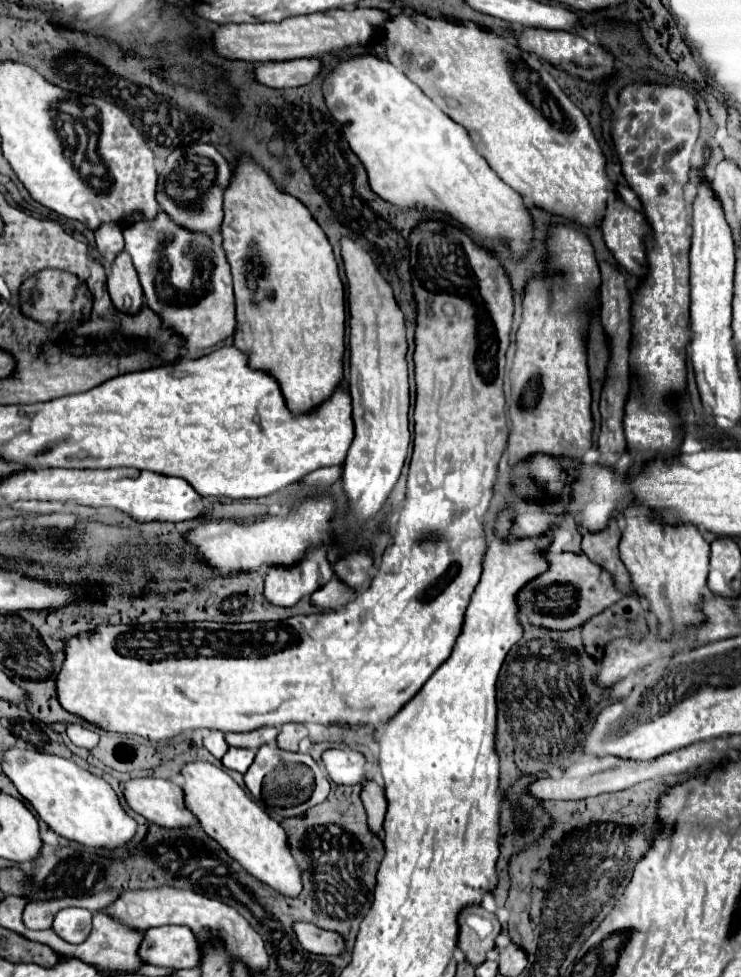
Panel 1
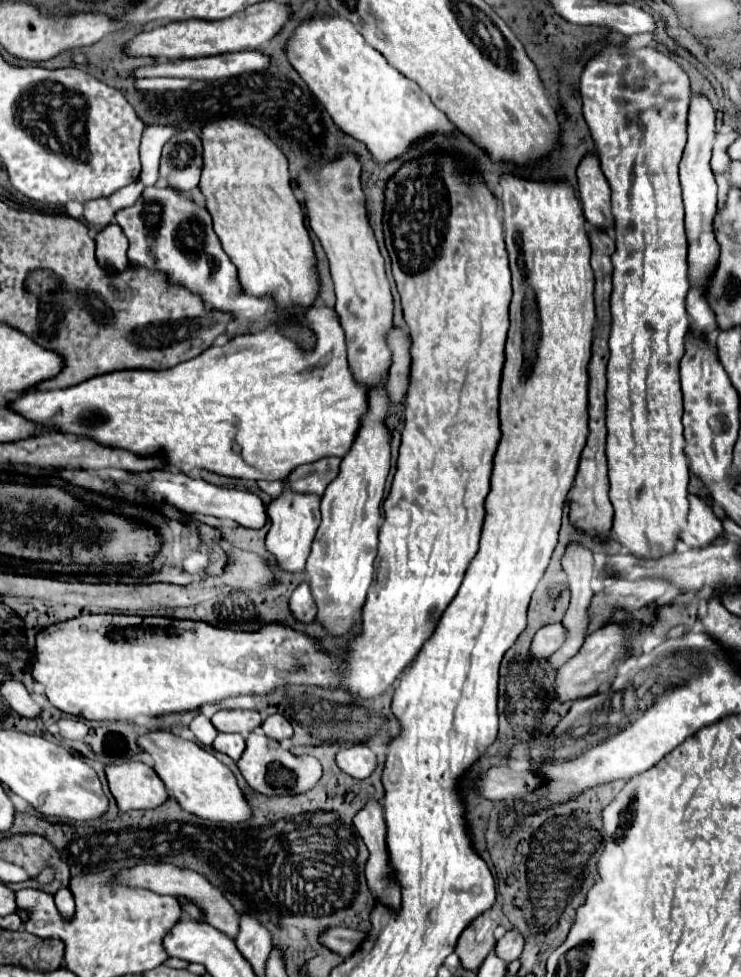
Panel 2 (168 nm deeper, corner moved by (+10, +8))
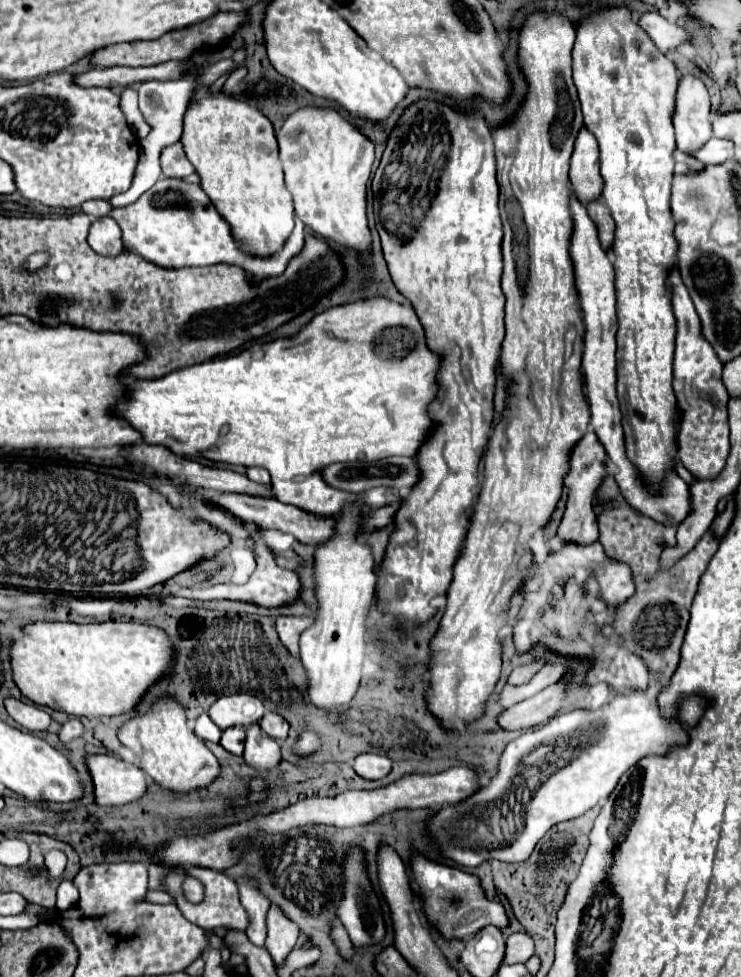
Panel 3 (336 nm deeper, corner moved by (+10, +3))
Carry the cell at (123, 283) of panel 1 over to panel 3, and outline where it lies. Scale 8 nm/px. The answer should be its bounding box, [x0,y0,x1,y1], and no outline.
[88,214,124,256]

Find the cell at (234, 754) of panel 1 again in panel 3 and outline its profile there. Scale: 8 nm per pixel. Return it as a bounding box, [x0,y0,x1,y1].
[220,726,246,754]

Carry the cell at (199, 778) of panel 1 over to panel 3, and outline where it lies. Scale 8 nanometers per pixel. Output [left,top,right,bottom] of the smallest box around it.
[118,694,220,790]

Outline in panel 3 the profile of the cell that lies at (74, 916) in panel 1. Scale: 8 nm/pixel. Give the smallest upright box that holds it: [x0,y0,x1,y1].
[56,878,80,910]

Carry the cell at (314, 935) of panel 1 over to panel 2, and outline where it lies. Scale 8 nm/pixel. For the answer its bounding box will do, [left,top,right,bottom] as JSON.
[318,927,364,957]

